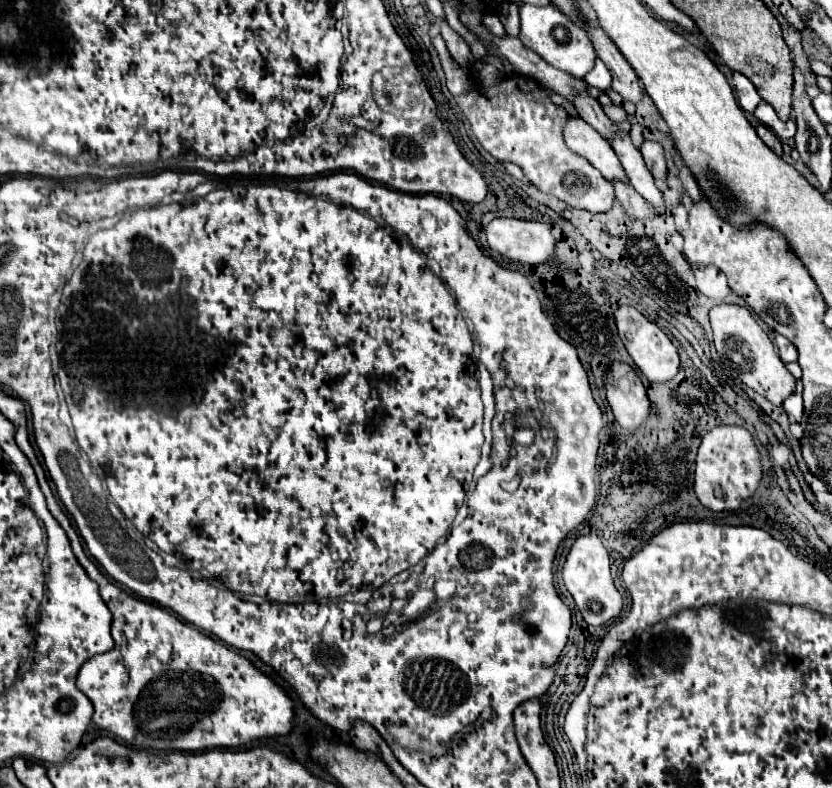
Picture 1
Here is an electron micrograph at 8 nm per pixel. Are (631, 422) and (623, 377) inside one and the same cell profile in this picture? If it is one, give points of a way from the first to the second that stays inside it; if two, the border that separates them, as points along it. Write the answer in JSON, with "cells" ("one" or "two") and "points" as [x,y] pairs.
{"cells":"one","points":[[622,400]]}

